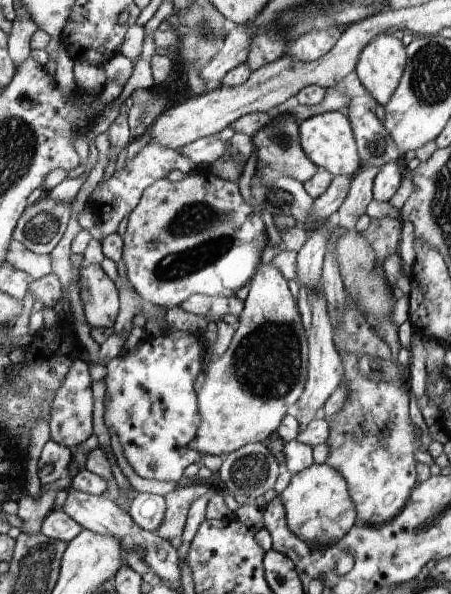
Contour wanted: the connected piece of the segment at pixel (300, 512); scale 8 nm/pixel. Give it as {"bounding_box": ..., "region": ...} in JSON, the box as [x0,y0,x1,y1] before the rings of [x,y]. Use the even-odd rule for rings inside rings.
{"bounding_box":[279,463,357,546],"region":[[[327,463],[313,464],[294,474],[290,483],[279,494],[286,508],[287,525],[291,531],[314,546],[329,546],[341,541],[357,523],[355,505],[349,497],[347,483],[337,469]]]}

